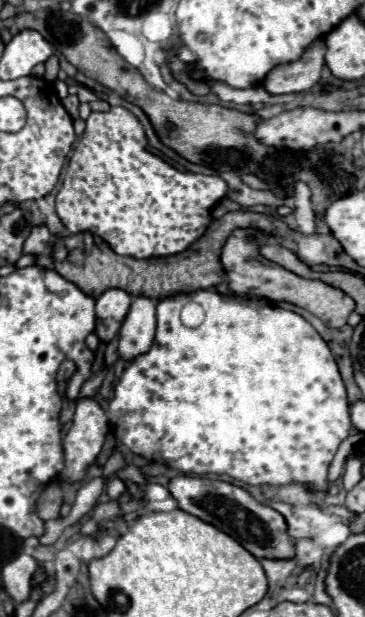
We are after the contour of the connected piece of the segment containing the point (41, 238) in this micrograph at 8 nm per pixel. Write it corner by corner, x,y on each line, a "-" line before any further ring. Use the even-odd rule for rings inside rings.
36,225
36,227
32,227
32,233
24,243
24,253
42,255
50,241
52,241
52,233
48,231
48,227
46,225

